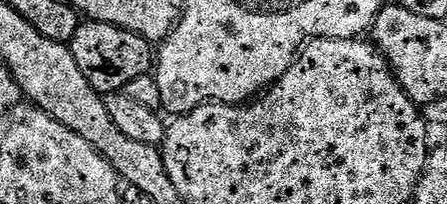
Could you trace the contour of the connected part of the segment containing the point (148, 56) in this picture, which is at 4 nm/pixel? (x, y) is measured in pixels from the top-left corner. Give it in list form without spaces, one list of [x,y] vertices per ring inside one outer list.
[[[87,19],[80,23],[69,48],[81,75],[85,75],[85,79],[101,95],[124,90],[130,81],[148,73],[153,65],[153,49],[146,39],[122,29],[120,25],[104,21]]]

